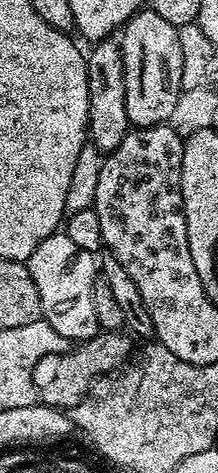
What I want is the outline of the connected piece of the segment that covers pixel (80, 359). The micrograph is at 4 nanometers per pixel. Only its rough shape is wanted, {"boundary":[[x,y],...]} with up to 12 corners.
{"boundary":[[96,332],[32,372],[39,402],[71,409],[87,381],[129,362],[131,334]]}

